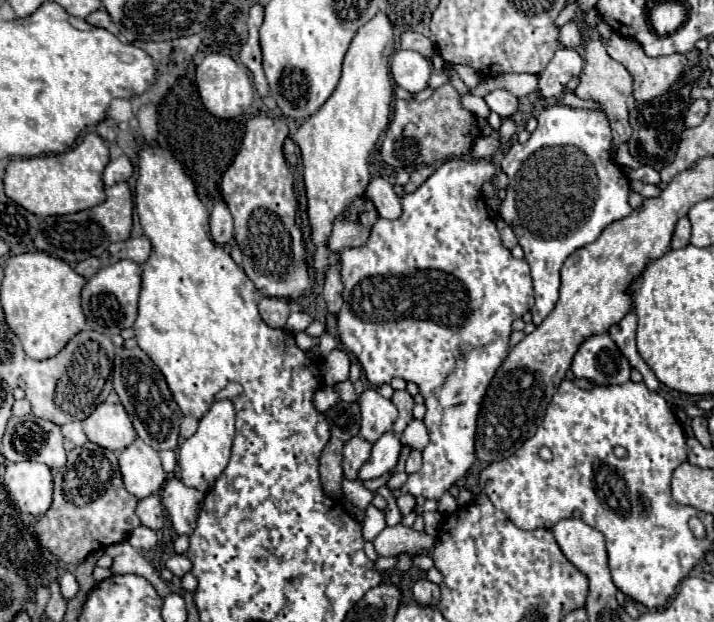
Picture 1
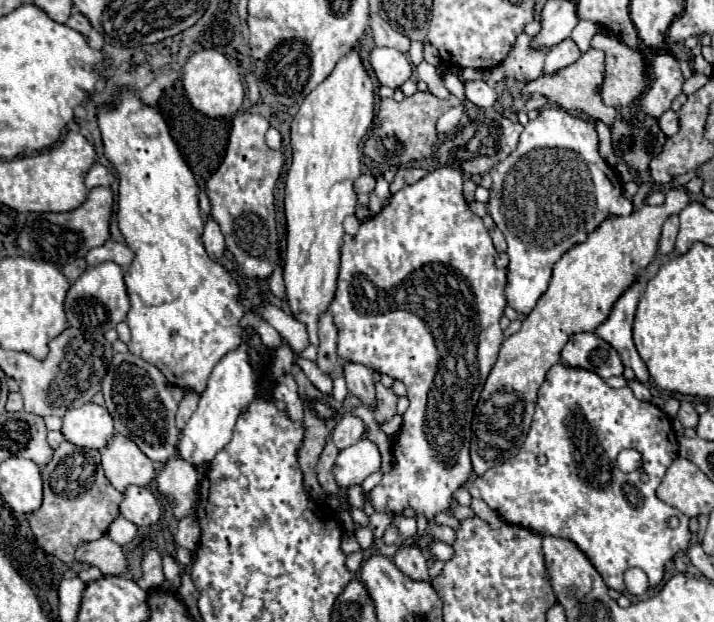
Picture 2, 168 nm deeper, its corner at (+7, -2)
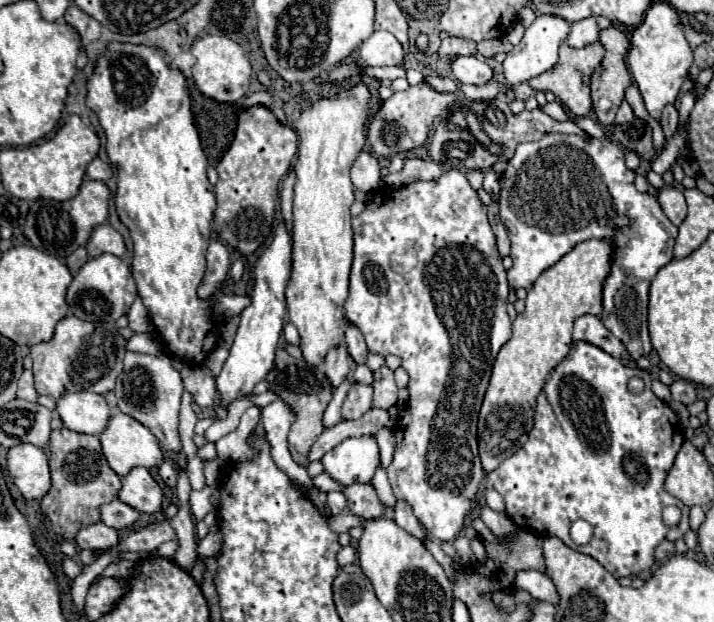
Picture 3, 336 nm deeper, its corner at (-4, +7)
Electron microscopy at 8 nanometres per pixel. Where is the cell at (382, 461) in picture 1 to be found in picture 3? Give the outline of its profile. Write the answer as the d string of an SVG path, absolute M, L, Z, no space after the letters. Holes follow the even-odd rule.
M373 436L347 438L329 450L321 458L321 464L325 474L339 484L365 484L371 482L379 466L379 446Z

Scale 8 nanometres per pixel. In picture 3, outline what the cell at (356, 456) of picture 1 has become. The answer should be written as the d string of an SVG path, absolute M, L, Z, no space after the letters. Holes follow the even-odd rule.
M351 382L351 388L349 388L347 398L343 402L343 418L345 420L355 420L355 418L363 416L371 406L373 406L371 386L361 384L361 382Z

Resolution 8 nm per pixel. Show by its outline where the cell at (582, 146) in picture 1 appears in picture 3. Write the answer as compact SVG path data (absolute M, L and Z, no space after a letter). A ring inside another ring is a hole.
M551 134L543 136L537 142L517 146L515 156L509 160L501 176L499 192L499 216L507 228L513 248L513 270L509 270L507 274L509 286L513 288L529 290L543 270L553 266L561 258L561 254L567 254L583 240L599 238L611 242L611 272L603 282L601 320L623 342L631 360L639 360L641 356L649 356L651 352L651 342L647 334L649 284L659 272L659 268L673 260L673 244L677 238L677 226L669 222L659 202L651 194L641 194L635 188L635 176L637 172L625 166L623 148L577 146L575 136Z

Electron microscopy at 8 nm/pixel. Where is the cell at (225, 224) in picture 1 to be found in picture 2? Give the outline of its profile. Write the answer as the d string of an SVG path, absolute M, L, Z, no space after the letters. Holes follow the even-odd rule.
M208 219L206 225L204 225L204 235L202 235L202 241L204 241L204 247L208 251L208 255L218 261L224 253L224 235L220 231L220 225L214 221L214 219Z

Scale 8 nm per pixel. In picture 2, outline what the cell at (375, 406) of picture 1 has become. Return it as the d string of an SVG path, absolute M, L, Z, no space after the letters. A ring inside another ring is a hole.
M344 363L344 377L346 377L346 383L348 383L350 395L358 397L362 401L362 405L374 409L376 407L376 395L374 395L372 371L364 365Z

